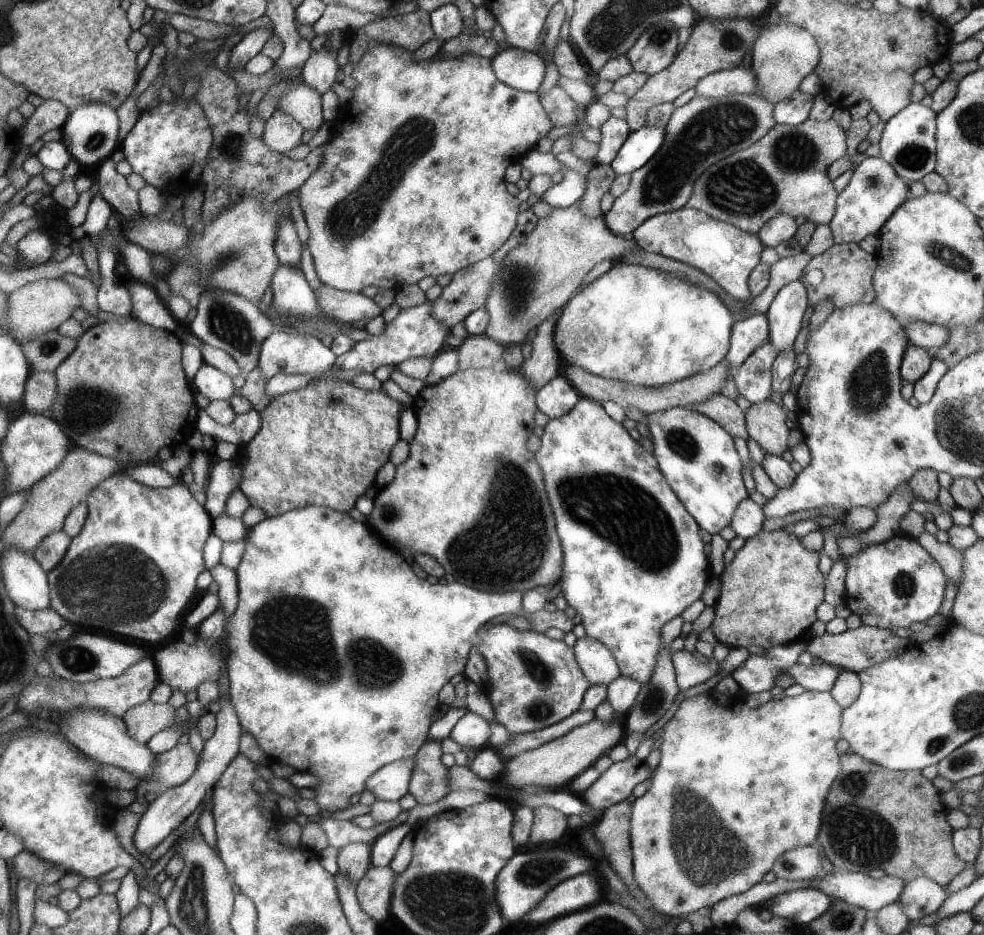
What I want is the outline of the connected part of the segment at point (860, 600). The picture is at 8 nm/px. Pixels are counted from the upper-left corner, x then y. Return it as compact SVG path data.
M898 532L890 537L890 540L864 547L862 551L844 557L842 560L846 566L847 599L845 604L850 607L852 613L861 618L864 625L896 631L908 628L914 622L926 622L940 610L940 604L944 598L946 576L940 564L932 558L932 555L917 539Z

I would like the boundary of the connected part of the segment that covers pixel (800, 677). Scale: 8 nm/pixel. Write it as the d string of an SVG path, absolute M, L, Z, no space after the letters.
M822 663L810 665L794 665L785 672L792 675L796 682L808 691L820 691L821 693L829 693L835 686L836 677L839 676L840 667Z

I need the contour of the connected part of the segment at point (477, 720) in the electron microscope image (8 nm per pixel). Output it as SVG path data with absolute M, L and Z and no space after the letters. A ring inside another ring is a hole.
M469 711L454 725L448 737L465 747L479 747L487 742L489 722Z

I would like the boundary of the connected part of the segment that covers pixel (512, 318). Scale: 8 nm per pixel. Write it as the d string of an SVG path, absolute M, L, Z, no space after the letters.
M581 198L567 207L553 207L550 214L538 219L537 225L528 234L527 239L502 259L503 265L500 265L496 271L484 306L489 314L486 336L506 346L521 346L532 328L538 328L575 296L584 278L600 261L620 260L626 251L633 251L634 247L638 247L634 240L629 241L615 235L605 223L605 214L595 217L586 216L582 212L580 201Z

